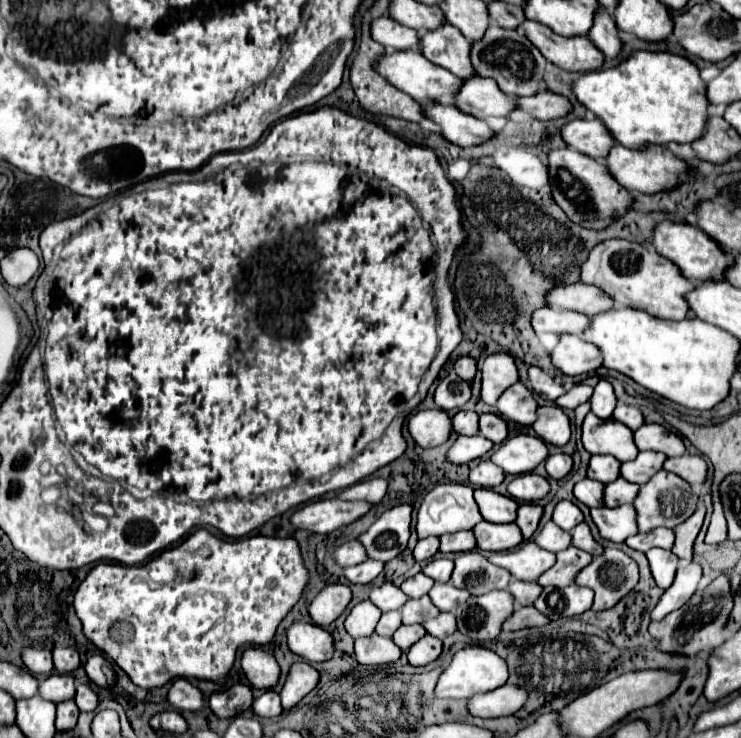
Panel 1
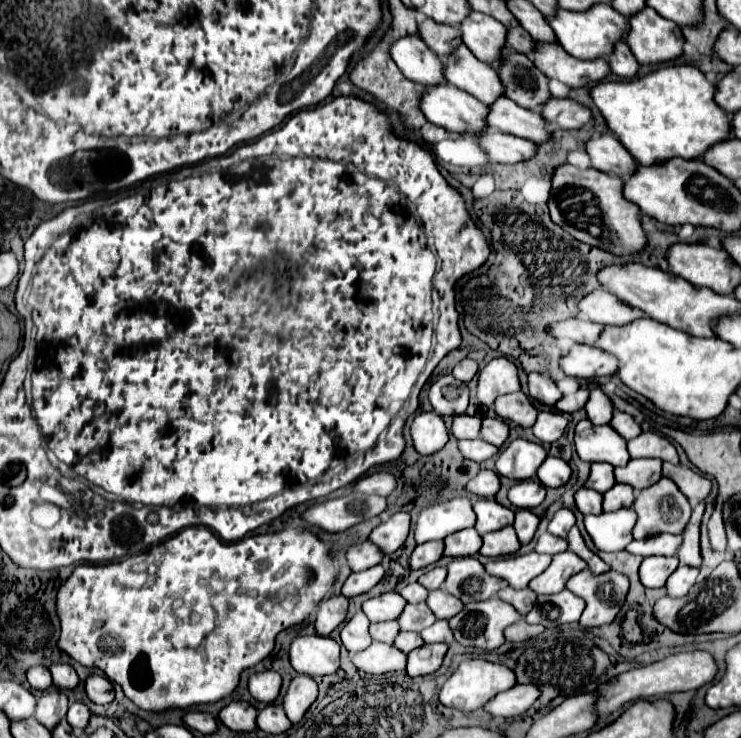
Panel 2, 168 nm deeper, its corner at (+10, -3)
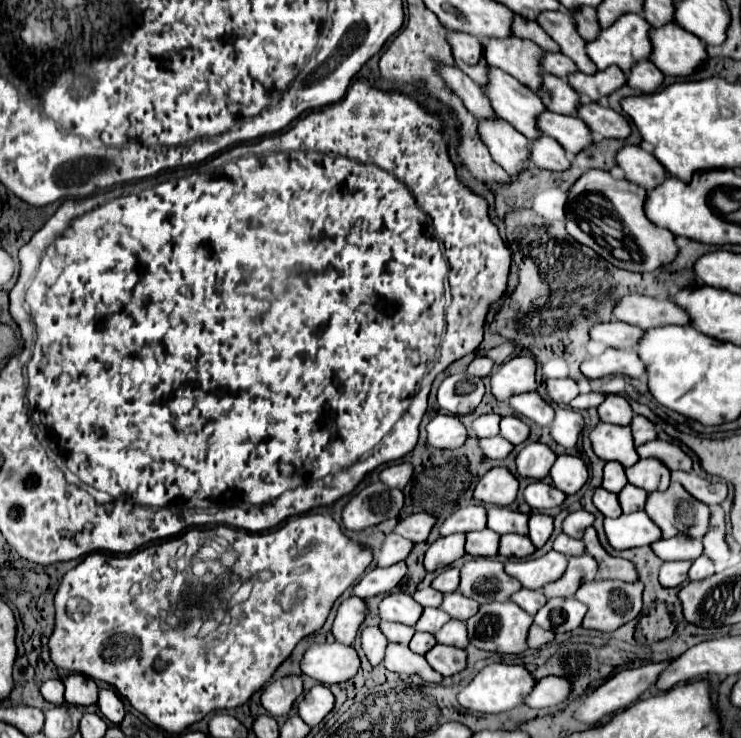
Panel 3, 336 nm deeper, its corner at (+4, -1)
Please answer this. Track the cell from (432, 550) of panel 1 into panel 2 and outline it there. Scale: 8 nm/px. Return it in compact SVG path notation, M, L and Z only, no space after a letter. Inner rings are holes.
M424 542L418 544L410 556L410 568L418 570L418 568L426 568L430 564L434 564L440 556L442 556L442 542Z

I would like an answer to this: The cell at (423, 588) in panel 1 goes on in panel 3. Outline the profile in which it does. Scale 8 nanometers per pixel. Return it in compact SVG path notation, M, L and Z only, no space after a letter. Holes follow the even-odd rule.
M430 586L430 588L420 588L420 590L414 592L414 600L416 600L420 606L424 606L424 608L426 608L426 606L440 608L442 598L444 598L444 594L438 592L438 590L434 590L432 586Z

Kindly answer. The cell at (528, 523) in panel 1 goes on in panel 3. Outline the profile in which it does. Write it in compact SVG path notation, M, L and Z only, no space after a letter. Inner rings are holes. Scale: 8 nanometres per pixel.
M532 514L530 516L530 540L536 548L542 548L550 534L554 530L554 518L552 516L546 516L546 514Z

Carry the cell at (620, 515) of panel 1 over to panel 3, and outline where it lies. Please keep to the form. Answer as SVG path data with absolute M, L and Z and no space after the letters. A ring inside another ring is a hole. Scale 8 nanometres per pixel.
M642 510L634 514L622 514L620 518L606 518L604 530L610 544L618 550L654 544L662 538L662 530L650 522L648 514Z

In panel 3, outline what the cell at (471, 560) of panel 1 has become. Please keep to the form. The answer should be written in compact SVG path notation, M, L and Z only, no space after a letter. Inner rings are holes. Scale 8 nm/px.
M472 558L466 560L462 566L460 588L464 596L478 600L480 604L486 602L506 602L512 594L522 590L512 576L504 572L504 564L492 558Z

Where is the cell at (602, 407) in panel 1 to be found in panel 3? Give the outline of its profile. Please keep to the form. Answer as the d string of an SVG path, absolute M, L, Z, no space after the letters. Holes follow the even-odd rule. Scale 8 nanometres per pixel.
M606 396L604 404L598 406L598 414L600 414L602 422L620 424L620 426L628 426L634 416L634 412L624 396Z

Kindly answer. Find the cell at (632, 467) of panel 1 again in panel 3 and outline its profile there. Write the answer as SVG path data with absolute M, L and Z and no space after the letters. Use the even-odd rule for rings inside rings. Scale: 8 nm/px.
M640 458L640 462L626 470L626 476L630 484L646 492L666 490L670 484L670 470L656 458Z

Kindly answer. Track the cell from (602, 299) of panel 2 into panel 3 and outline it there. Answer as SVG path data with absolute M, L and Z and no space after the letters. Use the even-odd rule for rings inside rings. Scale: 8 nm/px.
M640 294L622 298L614 310L614 316L616 320L622 320L626 324L640 326L642 330L660 328L668 324L686 326L692 322L688 312L682 310L672 300L656 300L652 296L640 296Z

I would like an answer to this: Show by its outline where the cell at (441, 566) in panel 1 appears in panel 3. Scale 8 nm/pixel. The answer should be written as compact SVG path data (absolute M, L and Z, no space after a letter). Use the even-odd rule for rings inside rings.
M448 568L440 576L436 576L436 580L432 582L432 588L440 590L442 594L448 594L448 592L458 590L458 584L460 584L460 570L458 568Z

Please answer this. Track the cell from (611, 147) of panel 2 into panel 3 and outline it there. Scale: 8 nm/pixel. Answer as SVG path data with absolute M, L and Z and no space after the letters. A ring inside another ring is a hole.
M624 146L618 152L616 160L618 160L618 166L626 174L626 180L630 180L646 190L654 190L668 176L666 168L660 166L660 162L654 158L654 154L646 152L640 146Z

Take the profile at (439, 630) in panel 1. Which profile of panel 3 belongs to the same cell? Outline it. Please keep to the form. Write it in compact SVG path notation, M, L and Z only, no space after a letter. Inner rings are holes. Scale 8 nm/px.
M450 620L446 626L442 626L442 630L438 632L436 640L438 640L440 644L456 646L456 648L466 648L466 646L470 644L466 624L460 622L460 620Z

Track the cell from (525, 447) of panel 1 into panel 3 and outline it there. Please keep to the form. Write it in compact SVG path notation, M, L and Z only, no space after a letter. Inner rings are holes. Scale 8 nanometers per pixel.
M528 442L516 458L518 474L542 480L544 476L548 476L554 460L556 460L556 454L546 444Z

